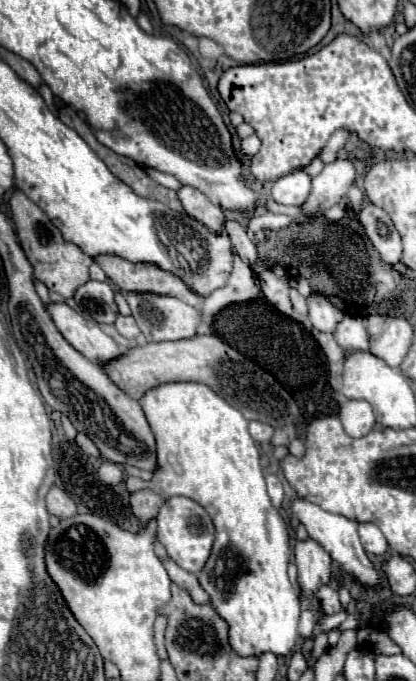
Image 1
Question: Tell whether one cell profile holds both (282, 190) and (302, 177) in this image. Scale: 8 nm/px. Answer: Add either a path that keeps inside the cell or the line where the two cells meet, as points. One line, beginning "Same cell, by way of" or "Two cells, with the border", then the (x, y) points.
Same cell, by way of (292, 182)

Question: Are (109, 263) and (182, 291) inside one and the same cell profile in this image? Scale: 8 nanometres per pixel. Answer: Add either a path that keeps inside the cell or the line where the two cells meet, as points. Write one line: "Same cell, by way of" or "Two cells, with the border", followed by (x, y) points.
Same cell, by way of (125, 277)

